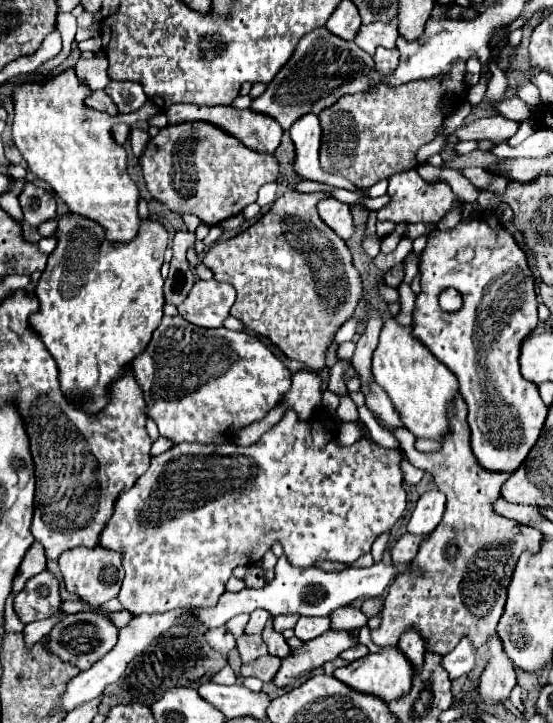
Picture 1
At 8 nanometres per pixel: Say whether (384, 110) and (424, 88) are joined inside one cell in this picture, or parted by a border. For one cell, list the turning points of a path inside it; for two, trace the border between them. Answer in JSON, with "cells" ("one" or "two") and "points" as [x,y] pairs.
{"cells":"one","points":[[405,100]]}

